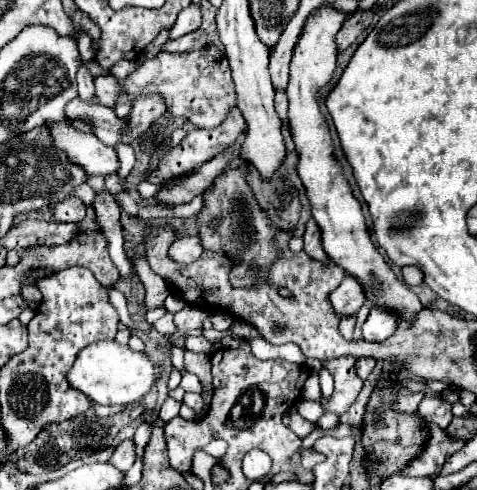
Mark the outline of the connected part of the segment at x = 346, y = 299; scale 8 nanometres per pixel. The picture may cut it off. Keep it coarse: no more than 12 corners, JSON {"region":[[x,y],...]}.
{"region":[[346,276],[330,292],[332,310],[356,316],[366,296],[360,282]]}

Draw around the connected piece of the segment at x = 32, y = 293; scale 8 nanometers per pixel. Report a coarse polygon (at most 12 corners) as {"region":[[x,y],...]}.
{"region":[[36,285],[23,286],[21,295],[29,305],[42,299]]}

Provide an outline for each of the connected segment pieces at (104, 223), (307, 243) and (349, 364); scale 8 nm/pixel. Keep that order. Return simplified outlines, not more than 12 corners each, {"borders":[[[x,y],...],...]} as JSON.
{"borders":[[[110,192],[92,200],[112,262],[122,276],[134,268],[124,254],[122,212]],[[306,224],[304,252],[320,264],[330,264],[318,224]],[[354,356],[322,362],[334,376],[332,398],[326,412],[344,414],[358,398],[362,380]]]}

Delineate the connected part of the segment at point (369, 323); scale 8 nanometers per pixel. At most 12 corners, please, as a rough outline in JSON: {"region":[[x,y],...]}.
{"region":[[372,308],[362,340],[384,342],[398,328],[396,314]]}

